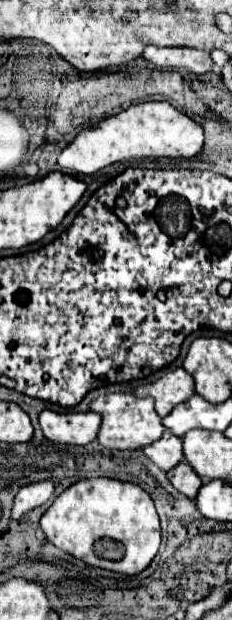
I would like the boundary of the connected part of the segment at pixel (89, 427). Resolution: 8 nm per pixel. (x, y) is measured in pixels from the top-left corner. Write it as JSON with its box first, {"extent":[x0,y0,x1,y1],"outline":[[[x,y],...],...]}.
{"extent":[39,409,101,445],"outline":[[[45,409],[39,415],[39,423],[45,439],[53,443],[87,445],[97,437],[101,415],[97,415],[95,411],[57,413],[57,411]]]}

